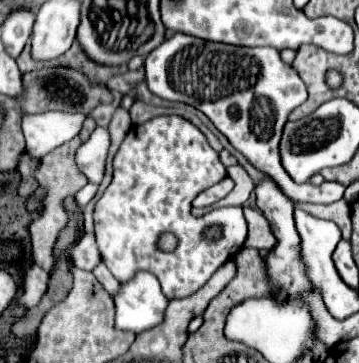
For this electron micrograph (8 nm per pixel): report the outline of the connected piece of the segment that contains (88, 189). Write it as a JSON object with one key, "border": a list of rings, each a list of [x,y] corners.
{"border":[[[87,184],[87,186],[83,186],[83,188],[75,194],[77,206],[79,206],[79,208],[85,208],[87,202],[95,196],[95,192],[97,192],[97,184]]]}

